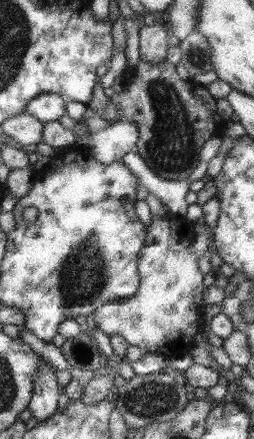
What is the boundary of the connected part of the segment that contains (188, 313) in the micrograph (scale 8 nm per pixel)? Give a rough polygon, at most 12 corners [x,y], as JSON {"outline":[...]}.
{"outline":[[151,215],[139,289],[93,311],[102,333],[168,360],[204,293],[180,219]]}

